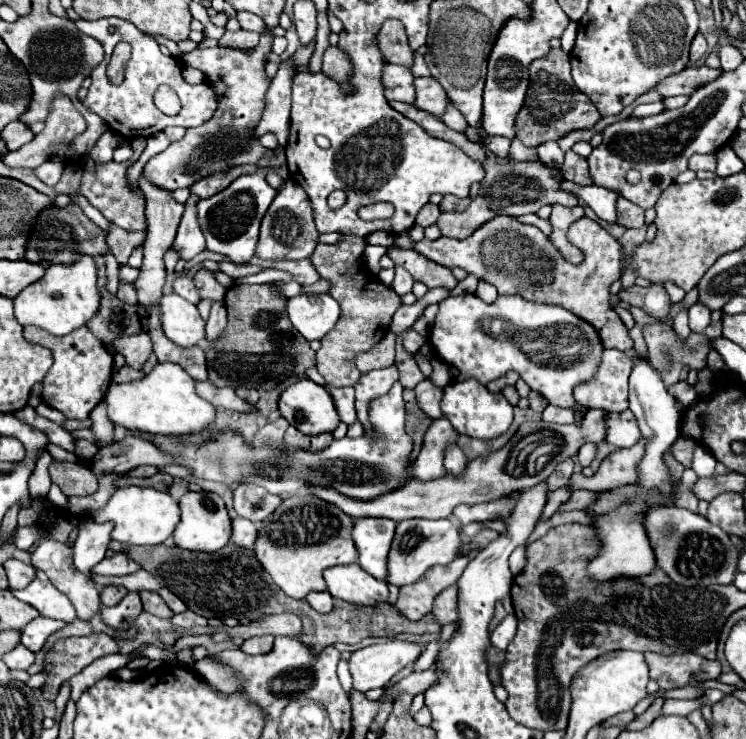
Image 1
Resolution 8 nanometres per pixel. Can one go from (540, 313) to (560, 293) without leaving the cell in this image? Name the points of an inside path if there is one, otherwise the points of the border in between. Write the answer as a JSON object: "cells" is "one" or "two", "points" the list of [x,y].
{"cells":"two","points":[[506,295],[520,294],[520,296],[532,302],[563,306],[566,310],[571,310],[576,316],[588,322]]}

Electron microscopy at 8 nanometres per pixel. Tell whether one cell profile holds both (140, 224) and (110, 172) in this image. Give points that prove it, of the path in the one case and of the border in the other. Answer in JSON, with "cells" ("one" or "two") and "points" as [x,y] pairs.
{"cells":"one","points":[[128,196]]}

